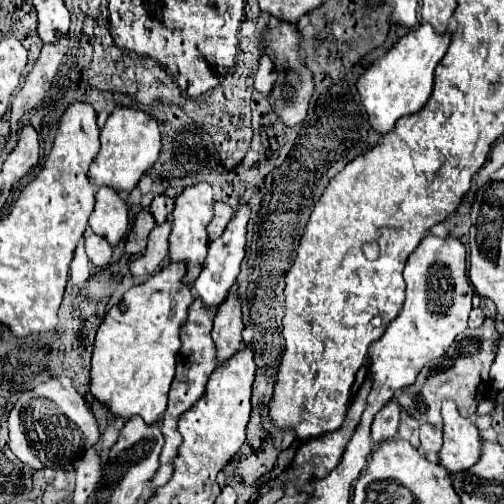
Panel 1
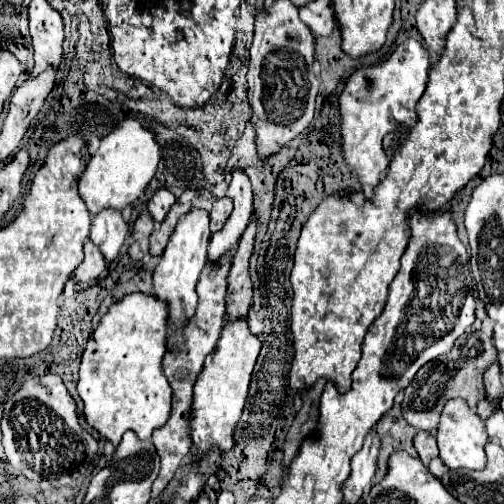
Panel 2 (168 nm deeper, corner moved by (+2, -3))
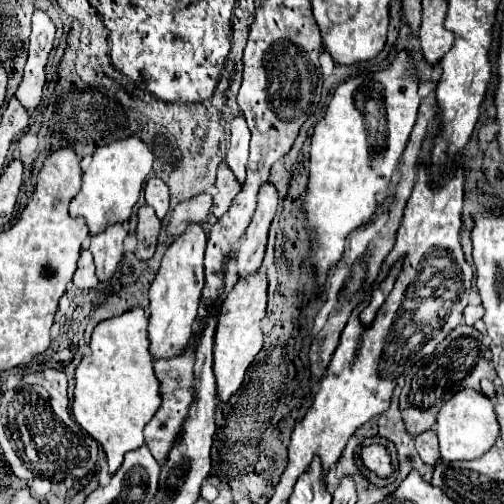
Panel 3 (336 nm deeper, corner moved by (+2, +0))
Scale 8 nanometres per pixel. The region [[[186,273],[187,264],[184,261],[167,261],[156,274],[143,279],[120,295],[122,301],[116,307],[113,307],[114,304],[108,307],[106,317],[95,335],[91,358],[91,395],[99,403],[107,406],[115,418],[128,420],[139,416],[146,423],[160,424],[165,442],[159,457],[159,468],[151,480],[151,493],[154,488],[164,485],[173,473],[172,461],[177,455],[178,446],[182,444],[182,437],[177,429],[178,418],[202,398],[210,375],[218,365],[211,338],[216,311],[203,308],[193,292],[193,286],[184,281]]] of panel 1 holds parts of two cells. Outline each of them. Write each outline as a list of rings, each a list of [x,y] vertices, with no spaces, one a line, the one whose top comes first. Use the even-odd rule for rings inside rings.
[[[184,261],[178,262],[169,262],[163,264],[159,270],[157,270],[156,274],[152,275],[149,278],[143,279],[142,282],[137,285],[132,286],[131,289],[120,295],[120,303],[113,307],[114,304],[110,305],[107,309],[106,317],[100,325],[94,341],[94,350],[91,358],[91,368],[90,368],[90,377],[91,377],[91,395],[97,399],[97,401],[103,406],[107,406],[109,412],[115,415],[115,418],[123,418],[125,420],[130,419],[130,417],[139,416],[142,417],[143,421],[146,423],[157,423],[160,422],[161,417],[163,417],[164,410],[168,404],[169,399],[169,391],[171,388],[172,380],[175,377],[175,369],[178,352],[180,352],[180,348],[182,345],[180,332],[182,327],[187,321],[188,313],[190,310],[190,306],[194,304],[194,301],[197,299],[195,292],[193,292],[193,286],[187,285],[184,281],[184,276],[187,273],[187,264]]]
[[[197,298],[194,304],[190,306],[187,321],[180,332],[182,345],[177,356],[175,377],[171,383],[168,404],[159,422],[165,442],[159,457],[159,468],[157,469],[155,477],[151,480],[152,483],[149,490],[151,493],[154,488],[164,485],[173,473],[172,461],[177,455],[178,446],[182,444],[182,437],[177,429],[178,418],[202,398],[210,375],[214,373],[214,369],[218,365],[218,360],[216,360],[215,356],[214,342],[212,342],[211,338],[215,315],[216,311],[205,310],[199,302],[199,298]]]

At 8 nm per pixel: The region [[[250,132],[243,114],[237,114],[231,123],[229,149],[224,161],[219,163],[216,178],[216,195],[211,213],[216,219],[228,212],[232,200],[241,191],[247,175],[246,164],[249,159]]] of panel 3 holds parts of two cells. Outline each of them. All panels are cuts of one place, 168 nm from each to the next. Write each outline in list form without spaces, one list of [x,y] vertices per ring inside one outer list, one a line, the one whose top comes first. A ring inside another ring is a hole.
[[[239,113],[231,123],[229,149],[227,149],[223,163],[232,170],[240,186],[245,183],[247,175],[246,164],[249,159],[250,140],[251,136],[245,117]]]
[[[223,162],[219,163],[216,178],[216,195],[214,195],[214,205],[212,205],[211,213],[214,213],[216,219],[220,219],[222,215],[228,212],[232,206],[232,200],[236,194],[241,191],[241,186],[234,178],[232,170]]]

